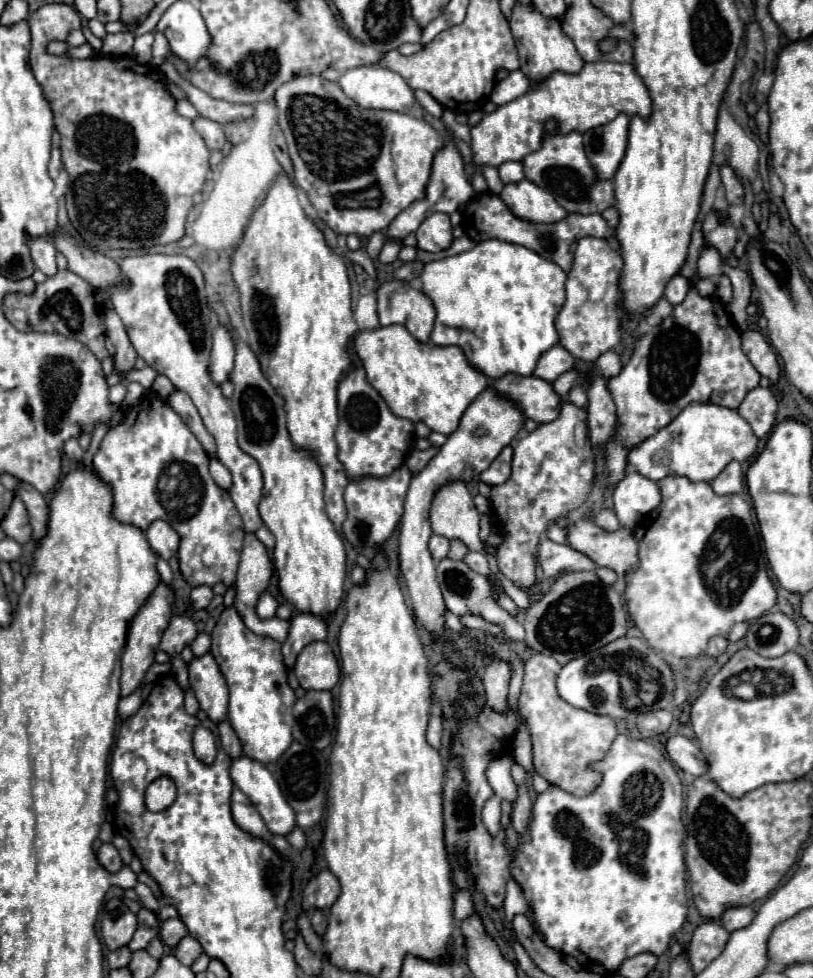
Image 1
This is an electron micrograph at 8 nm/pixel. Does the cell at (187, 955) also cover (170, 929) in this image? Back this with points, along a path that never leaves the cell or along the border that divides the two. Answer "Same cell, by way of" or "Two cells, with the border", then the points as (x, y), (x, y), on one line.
Two cells, with the border (175, 948), (179, 944), (179, 941), (187, 937), (188, 934)

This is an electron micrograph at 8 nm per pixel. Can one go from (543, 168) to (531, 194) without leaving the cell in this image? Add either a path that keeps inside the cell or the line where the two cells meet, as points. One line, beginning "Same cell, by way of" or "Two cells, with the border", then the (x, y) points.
Two cells, with the border (524, 178), (533, 181), (540, 188), (545, 188), (555, 198), (555, 201), (563, 209), (567, 210), (568, 214)

